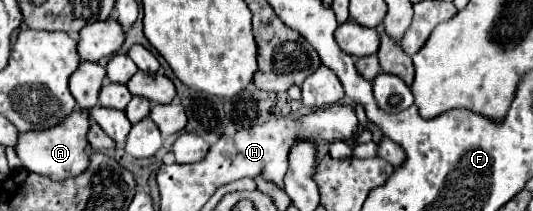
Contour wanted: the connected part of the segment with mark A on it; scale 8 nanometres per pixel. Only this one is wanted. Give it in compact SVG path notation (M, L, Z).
M76 111L70 117L66 117L66 121L62 121L52 129L22 133L16 143L16 153L26 169L42 177L50 177L52 181L66 181L70 177L78 177L82 175L82 169L88 169L90 165L90 155L86 153L88 127L90 127L88 113Z

